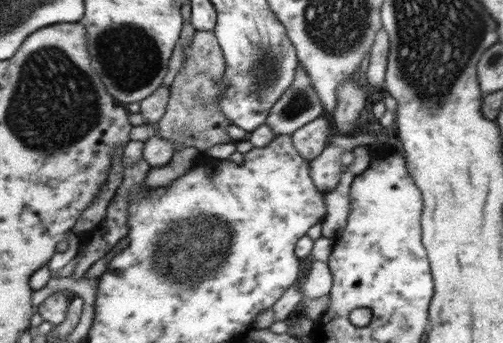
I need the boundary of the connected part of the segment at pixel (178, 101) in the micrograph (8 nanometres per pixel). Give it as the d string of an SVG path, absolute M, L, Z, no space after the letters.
M197 31L194 33L192 44L184 49L185 62L181 72L170 86L170 99L166 106L166 112L158 124L158 137L168 139L182 147L196 147L200 156L204 156L205 151L222 145L222 143L235 143L226 129L232 125L232 122L224 115L220 108L205 107L203 97L208 98L212 95L223 93L223 78L226 70L226 62L223 51L218 43L217 37L213 31Z

